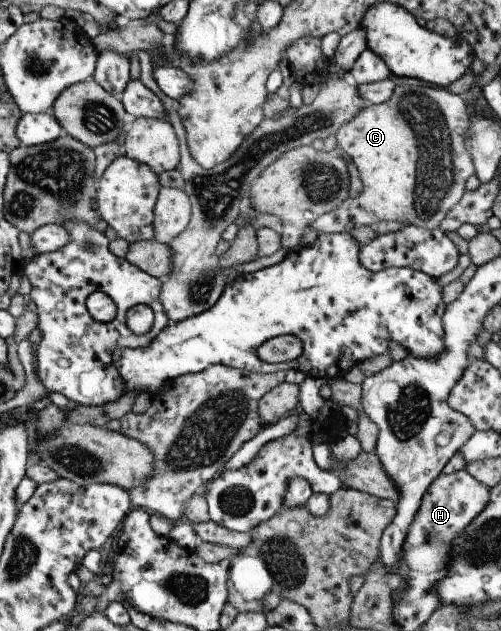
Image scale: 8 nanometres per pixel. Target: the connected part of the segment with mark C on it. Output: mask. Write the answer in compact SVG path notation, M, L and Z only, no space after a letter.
M403 76L401 78L401 84L395 86L393 94L389 96L389 100L381 104L368 105L363 108L359 114L355 114L351 118L351 122L345 122L343 126L339 126L335 137L341 148L351 157L351 160L355 163L359 171L359 176L363 182L363 191L356 197L348 197L341 205L331 212L322 214L314 223L310 224L310 228L318 233L349 233L352 228L364 226L374 227L376 223L381 220L387 220L387 222L402 222L407 225L415 225L426 229L437 229L444 216L455 206L463 196L465 192L465 182L475 174L475 167L473 166L473 160L467 150L465 150L465 134L469 130L469 113L468 104L465 101L464 96L458 94L452 94L448 92L446 88L433 86L423 82L423 80L417 80L417 78L407 78Z

